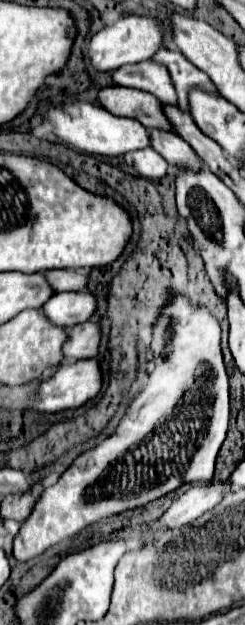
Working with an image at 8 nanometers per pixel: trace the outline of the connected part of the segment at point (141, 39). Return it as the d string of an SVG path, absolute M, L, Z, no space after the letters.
M123 16L115 24L99 30L91 38L87 58L95 72L107 72L107 70L121 68L125 64L137 64L149 60L155 54L155 50L159 50L161 46L163 46L163 28L157 20L143 18L143 16Z

